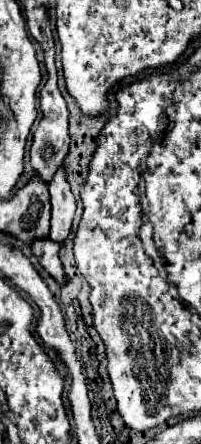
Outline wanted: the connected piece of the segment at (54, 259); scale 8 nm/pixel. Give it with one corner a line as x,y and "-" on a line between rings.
45,237
45,239
35,239
33,241
33,253
35,257
39,259
39,263
47,269
47,273
51,277
55,277
59,283
65,281
65,273
63,273
63,267
61,267
61,261
59,261
59,247
53,239

